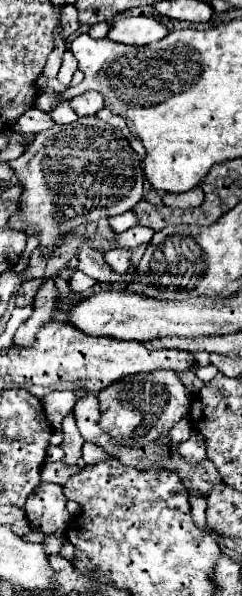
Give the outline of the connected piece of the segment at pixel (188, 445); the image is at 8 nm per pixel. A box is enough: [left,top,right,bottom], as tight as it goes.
[177,431,205,465]

